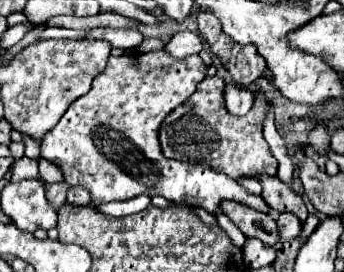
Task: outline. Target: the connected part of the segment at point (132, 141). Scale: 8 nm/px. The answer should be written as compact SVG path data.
M165 49L123 57L111 55L105 71L93 79L91 91L75 99L61 121L41 141L41 157L55 163L63 173L61 183L47 187L51 207L59 209L65 205L67 189L77 185L91 193L93 205L125 201L137 195L161 195L171 203L185 201L193 207L207 209L217 217L221 227L227 227L231 241L243 247L247 237L221 211L221 201L237 201L261 213L269 213L267 203L225 173L207 165L179 163L161 155L159 127L163 119L191 97L205 75L207 65L199 55L175 59Z

